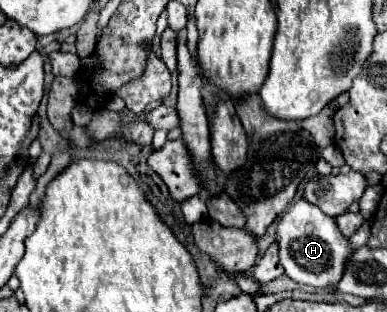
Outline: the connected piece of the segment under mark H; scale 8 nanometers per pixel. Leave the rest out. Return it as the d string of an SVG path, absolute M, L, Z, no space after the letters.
M304 198L290 204L288 210L282 214L276 242L280 246L280 262L286 274L294 282L312 288L328 288L332 284L338 284L340 276L344 274L344 264L348 262L348 256L352 256L350 242L338 230L336 220Z

